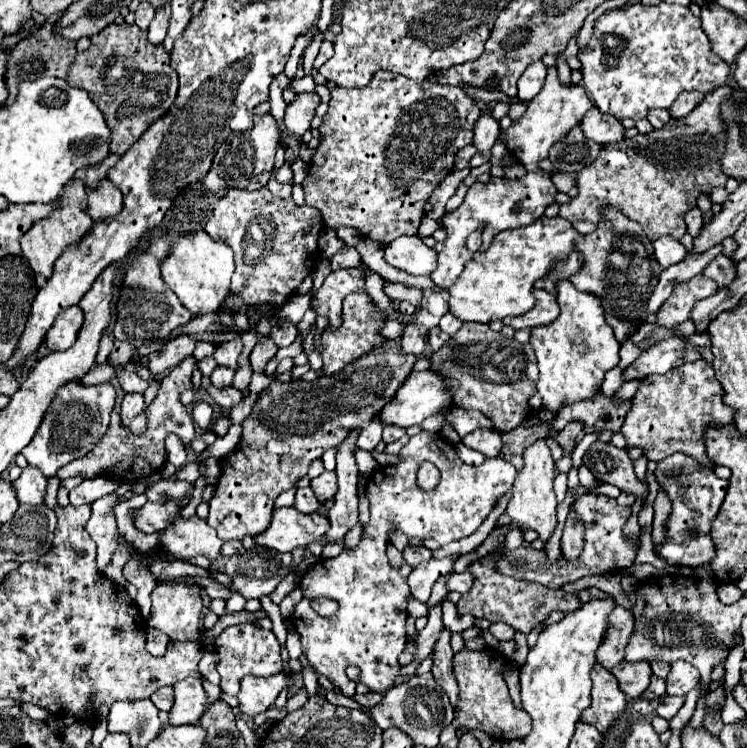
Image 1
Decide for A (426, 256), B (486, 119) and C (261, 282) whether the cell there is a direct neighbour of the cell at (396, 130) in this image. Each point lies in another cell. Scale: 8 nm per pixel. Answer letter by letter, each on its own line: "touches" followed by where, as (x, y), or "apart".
A: touches (400, 236)
B: touches (474, 123)
C: touches (319, 211)

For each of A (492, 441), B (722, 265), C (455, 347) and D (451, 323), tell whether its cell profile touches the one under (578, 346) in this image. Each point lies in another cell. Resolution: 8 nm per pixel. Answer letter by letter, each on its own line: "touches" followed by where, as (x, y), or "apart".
A: apart
B: apart
C: touches (536, 364)
D: apart

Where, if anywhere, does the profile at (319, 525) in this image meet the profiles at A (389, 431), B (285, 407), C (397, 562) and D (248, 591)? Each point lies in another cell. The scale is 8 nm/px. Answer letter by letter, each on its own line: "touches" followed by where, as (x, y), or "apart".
A: apart
B: touches (268, 524)
C: apart
D: touches (272, 548)

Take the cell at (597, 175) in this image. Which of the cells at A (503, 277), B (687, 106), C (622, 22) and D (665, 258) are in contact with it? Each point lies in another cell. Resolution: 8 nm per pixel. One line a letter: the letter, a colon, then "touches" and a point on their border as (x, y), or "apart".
A: touches (565, 218)
B: touches (692, 109)
C: touches (715, 88)
D: touches (666, 235)

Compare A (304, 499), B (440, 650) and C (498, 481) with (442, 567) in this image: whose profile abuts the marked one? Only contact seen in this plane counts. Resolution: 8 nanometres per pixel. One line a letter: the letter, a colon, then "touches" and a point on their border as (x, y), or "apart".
A: apart
B: apart
C: touches (408, 586)

